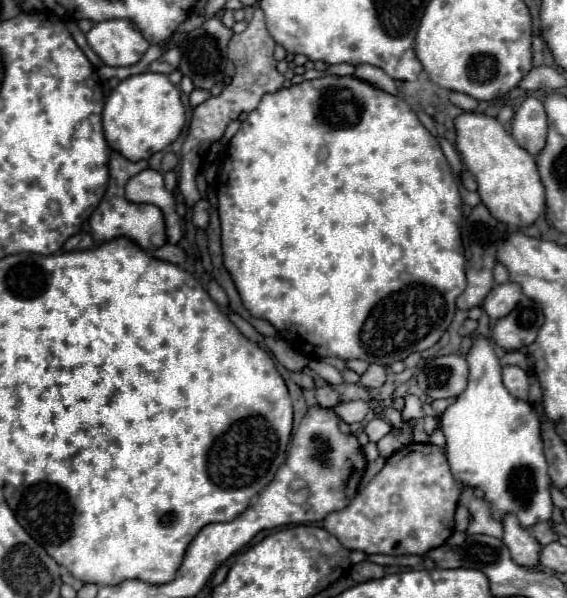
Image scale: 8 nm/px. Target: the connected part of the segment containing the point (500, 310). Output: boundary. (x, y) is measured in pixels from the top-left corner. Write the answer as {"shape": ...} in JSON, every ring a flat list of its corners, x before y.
{"shape":[[516,283,494,285,494,289,484,299,484,305,482,307,488,313,488,317,496,321,496,319,506,317,518,305,520,297,522,297,522,289]]}

